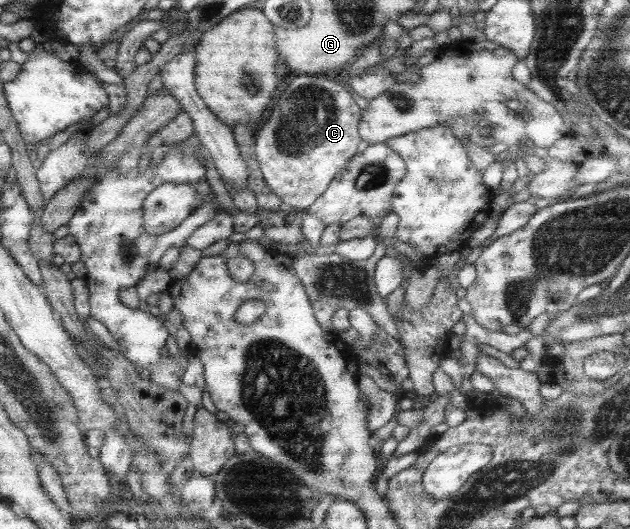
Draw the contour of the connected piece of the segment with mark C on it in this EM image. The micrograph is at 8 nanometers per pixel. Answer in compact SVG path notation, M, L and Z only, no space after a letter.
M324 74L299 75L289 85L281 85L269 107L269 117L261 123L261 129L256 129L256 135L252 135L252 155L267 189L281 200L282 205L305 212L335 174L345 168L349 158L357 153L357 143L362 140L357 131L359 118L360 109L352 94L343 84L325 79Z

